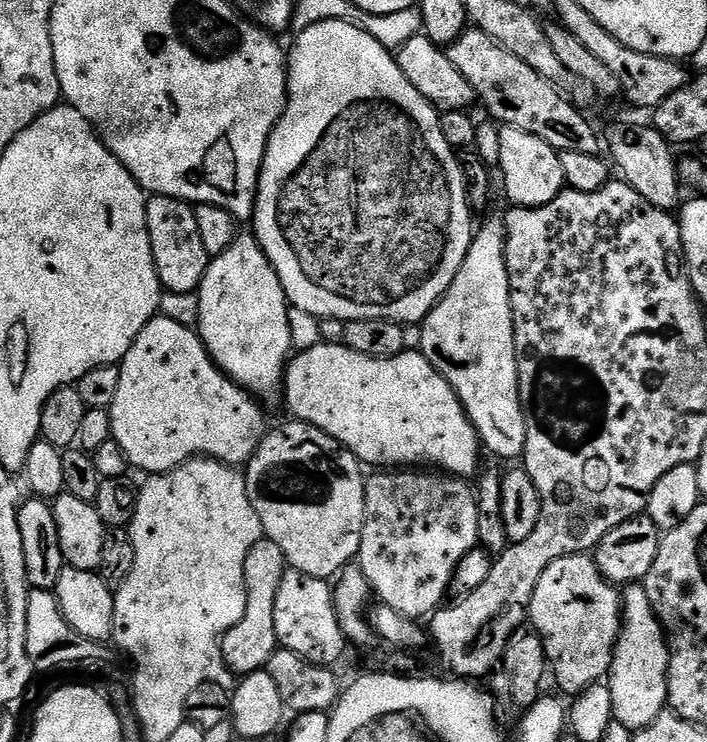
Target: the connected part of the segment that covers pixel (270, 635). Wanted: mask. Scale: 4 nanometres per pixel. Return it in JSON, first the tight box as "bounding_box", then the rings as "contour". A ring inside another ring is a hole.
{"bounding_box":[220,538,286,677],"contour":[[[262,538],[246,554],[244,581],[246,582],[246,614],[220,640],[220,657],[225,666],[237,677],[259,672],[267,665],[278,645],[274,634],[274,598],[278,598],[278,586],[286,571],[282,550],[272,540]]]}

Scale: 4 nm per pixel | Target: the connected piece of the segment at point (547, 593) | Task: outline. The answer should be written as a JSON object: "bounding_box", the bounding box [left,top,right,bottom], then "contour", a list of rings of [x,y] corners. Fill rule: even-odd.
{"bounding_box":[528,554,622,694],"contour":[[[577,554],[558,558],[546,566],[534,586],[534,598],[528,607],[528,620],[533,624],[535,635],[543,640],[544,654],[550,676],[564,692],[579,694],[591,684],[599,684],[612,671],[612,653],[622,619],[622,596],[617,585],[600,573],[591,555]]]}

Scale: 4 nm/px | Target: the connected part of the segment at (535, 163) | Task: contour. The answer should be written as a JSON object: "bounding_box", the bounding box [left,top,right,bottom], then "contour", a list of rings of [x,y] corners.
{"bounding_box":[498,128,565,208],"contour":[[[500,128],[500,162],[498,171],[504,175],[504,192],[518,208],[537,208],[554,202],[560,192],[565,191],[560,153],[542,138],[526,130]]]}

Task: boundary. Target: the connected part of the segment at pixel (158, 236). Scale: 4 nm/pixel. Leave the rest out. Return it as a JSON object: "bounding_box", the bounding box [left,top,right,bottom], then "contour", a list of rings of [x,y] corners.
{"bounding_box":[148,196,210,292],"contour":[[[152,196],[148,205],[148,233],[154,266],[165,292],[196,292],[210,263],[205,243],[198,230],[195,207],[173,196]]]}

